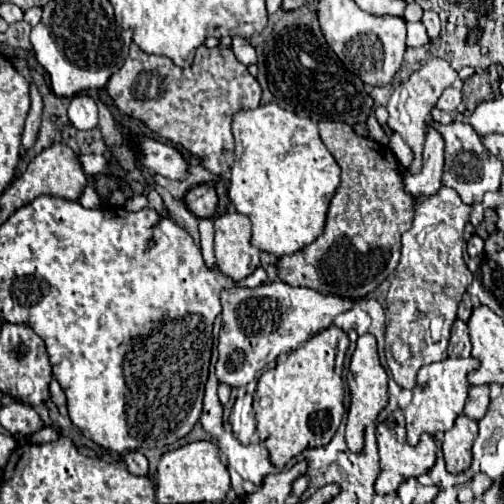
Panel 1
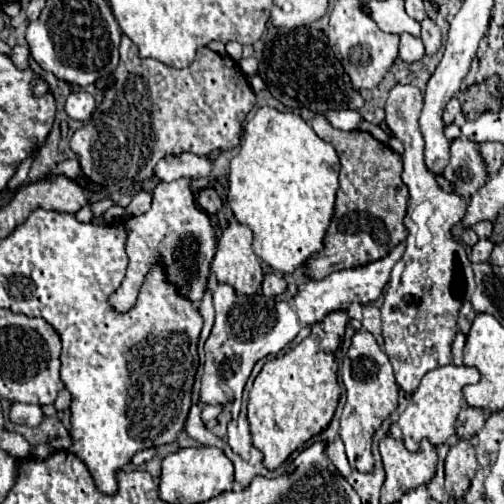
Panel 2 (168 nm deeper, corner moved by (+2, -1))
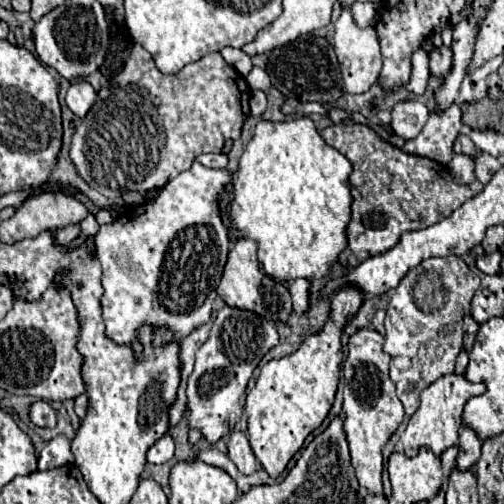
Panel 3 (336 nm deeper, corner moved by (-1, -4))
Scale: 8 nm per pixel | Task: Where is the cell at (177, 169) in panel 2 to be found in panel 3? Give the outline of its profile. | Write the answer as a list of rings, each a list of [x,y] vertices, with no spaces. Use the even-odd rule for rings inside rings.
[[[209,153],[209,155],[199,155],[197,157],[199,163],[203,163],[205,167],[215,167],[215,169],[221,169],[221,167],[227,167],[227,155],[225,153]]]

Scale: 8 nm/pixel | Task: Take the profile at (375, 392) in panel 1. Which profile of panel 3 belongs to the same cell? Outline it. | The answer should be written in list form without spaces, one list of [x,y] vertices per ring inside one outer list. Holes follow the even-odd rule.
[[[359,329],[349,337],[349,355],[345,373],[345,435],[351,449],[351,461],[359,483],[375,495],[383,495],[383,447],[403,421],[403,405],[395,395],[395,383],[389,379],[389,355],[383,353],[383,337],[375,329]]]

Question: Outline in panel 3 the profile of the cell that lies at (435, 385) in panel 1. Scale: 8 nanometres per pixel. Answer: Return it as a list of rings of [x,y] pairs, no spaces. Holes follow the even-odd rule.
[[[445,375],[441,379],[437,379],[435,383],[431,383],[425,391],[421,391],[421,403],[419,409],[413,413],[413,417],[409,419],[403,435],[401,435],[401,443],[403,443],[403,451],[407,457],[415,457],[417,451],[421,447],[429,447],[437,457],[453,447],[459,445],[459,427],[461,427],[461,415],[463,415],[463,407],[465,403],[475,397],[475,395],[483,395],[485,393],[485,385],[483,383],[469,383],[463,375]]]

